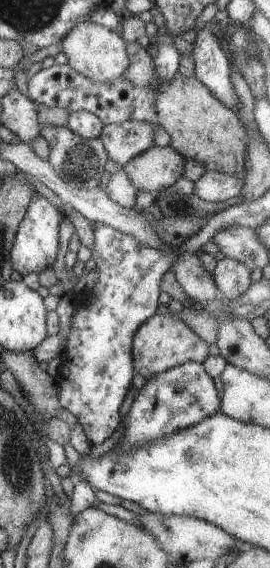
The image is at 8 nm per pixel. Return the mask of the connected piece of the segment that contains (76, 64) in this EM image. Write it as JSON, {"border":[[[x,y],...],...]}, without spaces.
{"border":[[[89,19],[72,26],[72,29],[63,37],[60,45],[63,54],[67,56],[67,65],[96,83],[111,82],[116,78],[124,77],[123,71],[130,63],[126,51],[126,40],[116,31],[91,22]]]}

